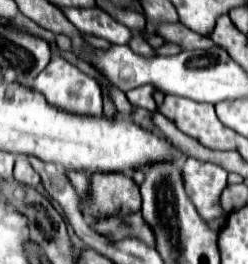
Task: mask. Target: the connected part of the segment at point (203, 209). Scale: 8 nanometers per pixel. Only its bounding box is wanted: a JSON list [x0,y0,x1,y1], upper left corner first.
[181,158,227,220]

